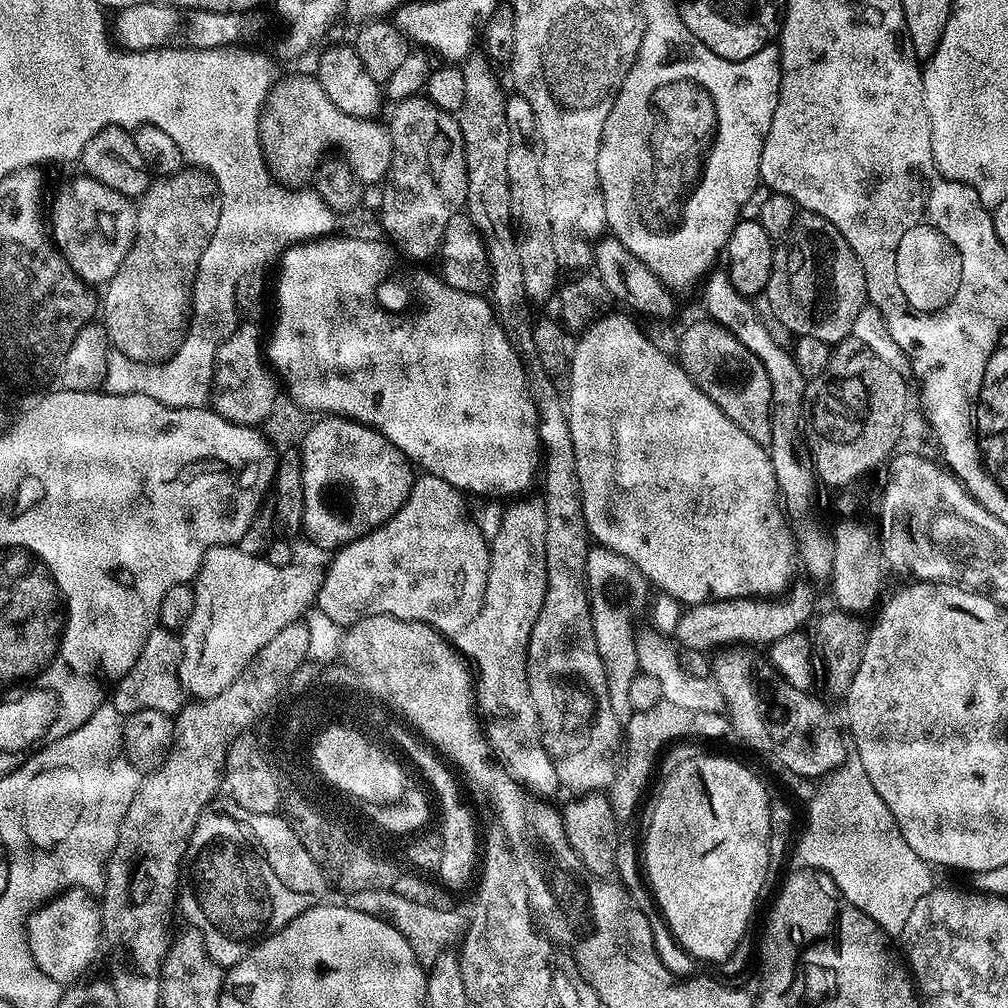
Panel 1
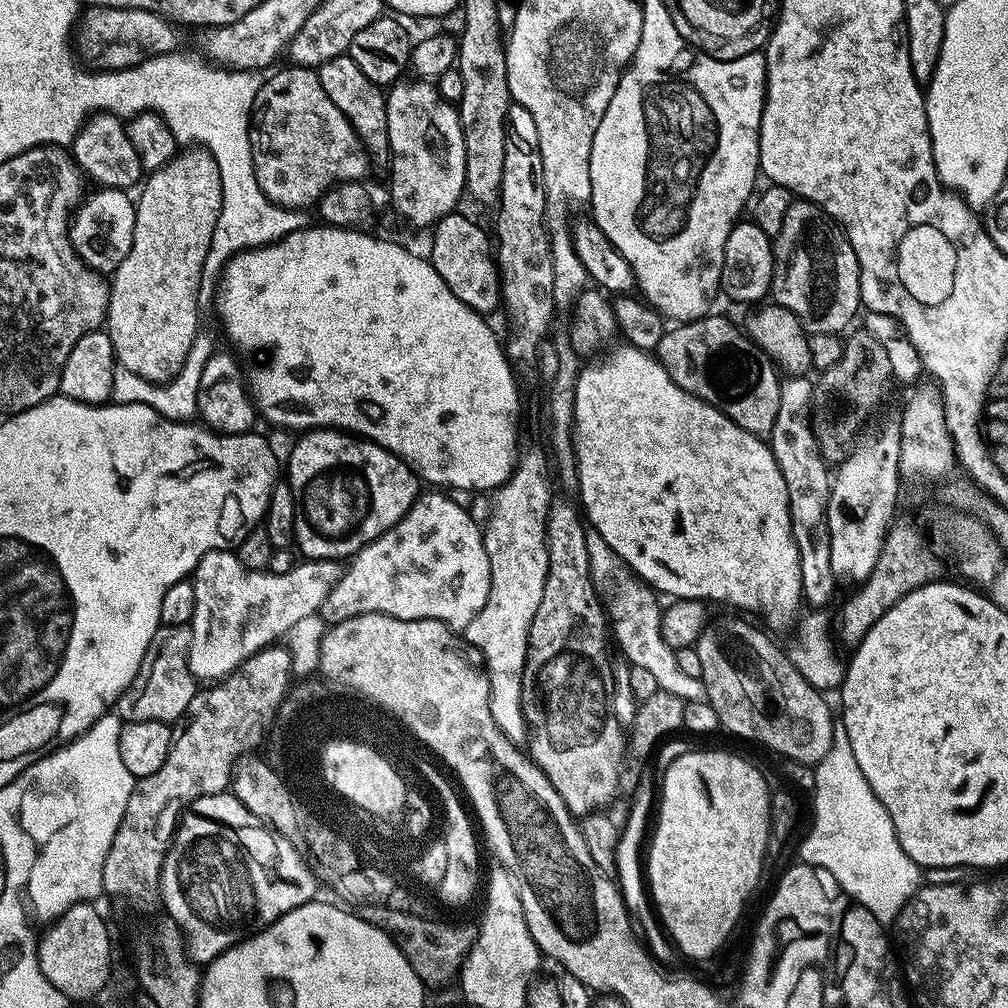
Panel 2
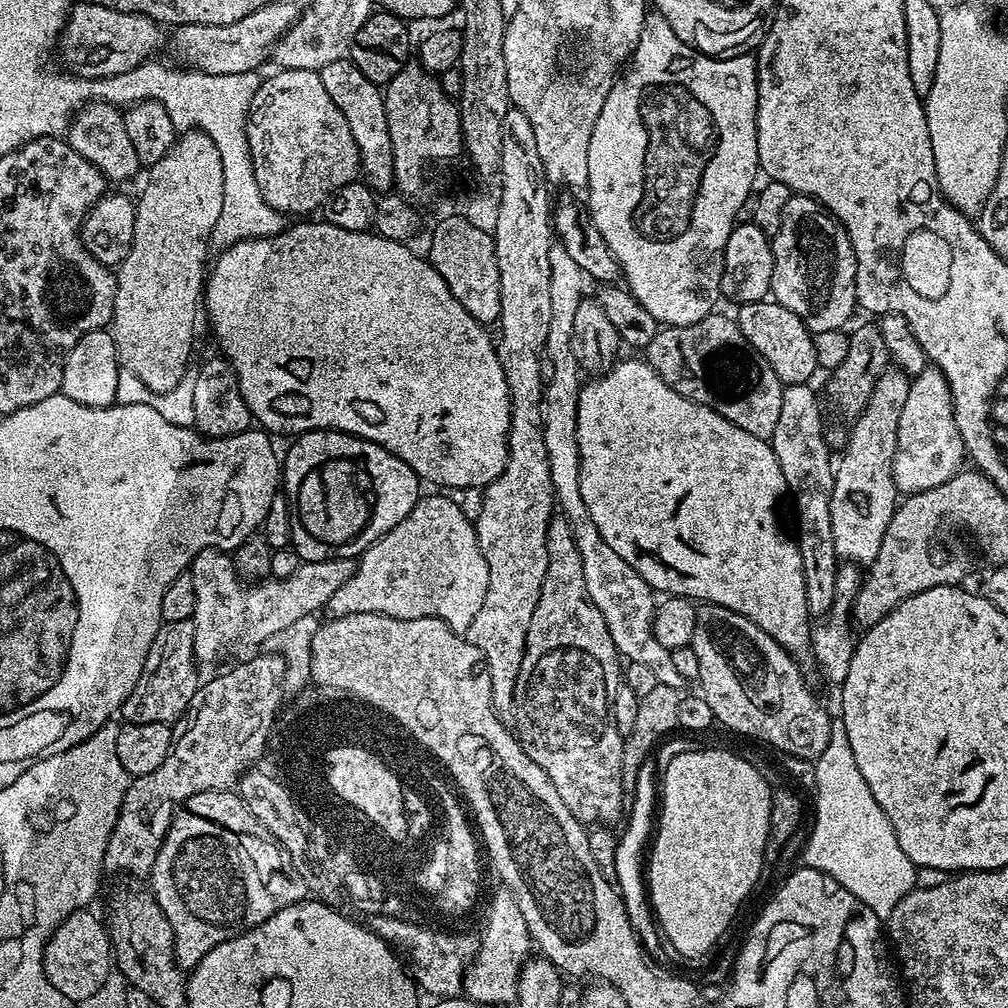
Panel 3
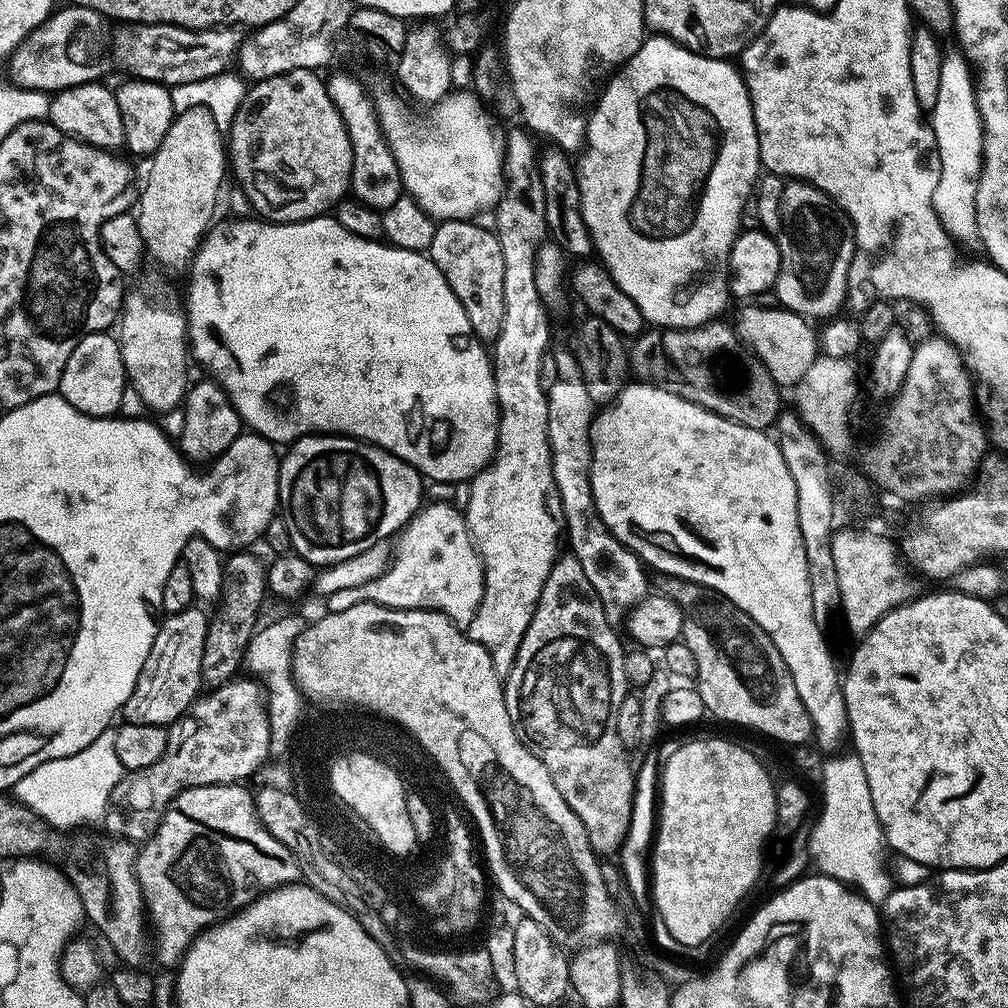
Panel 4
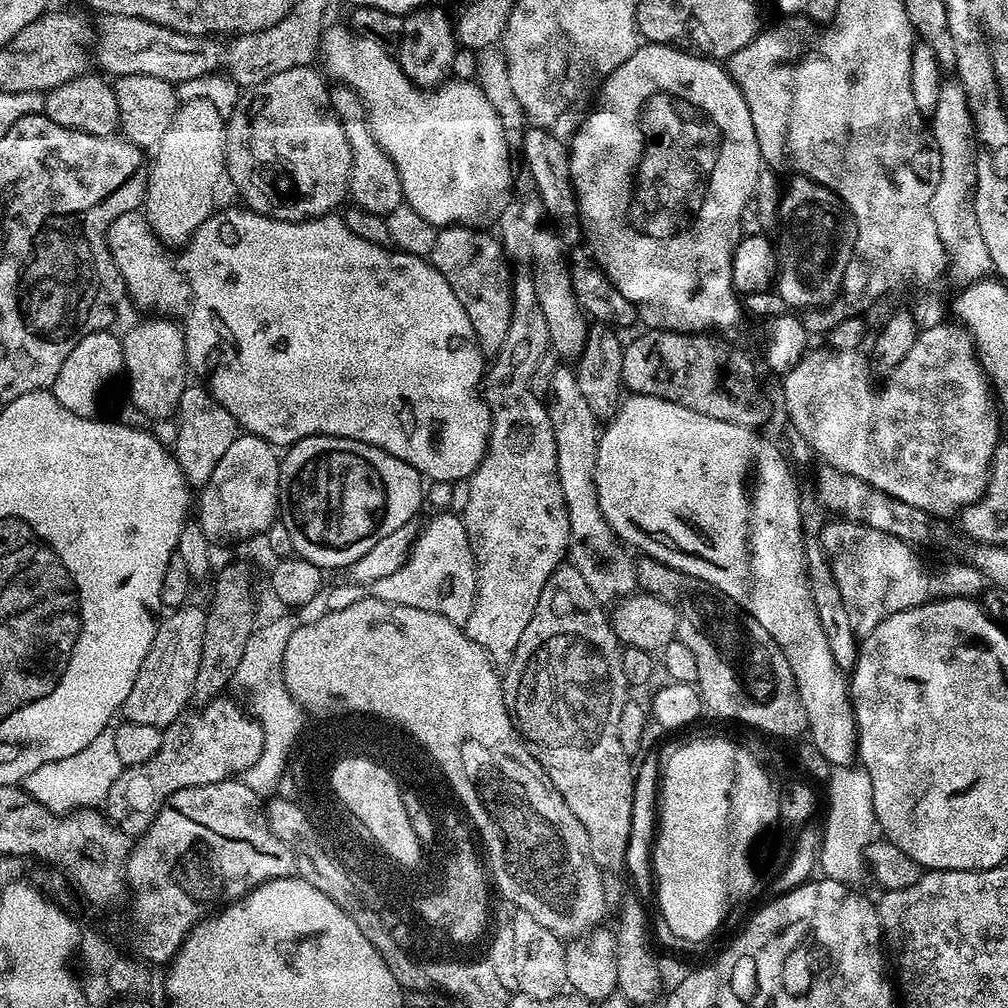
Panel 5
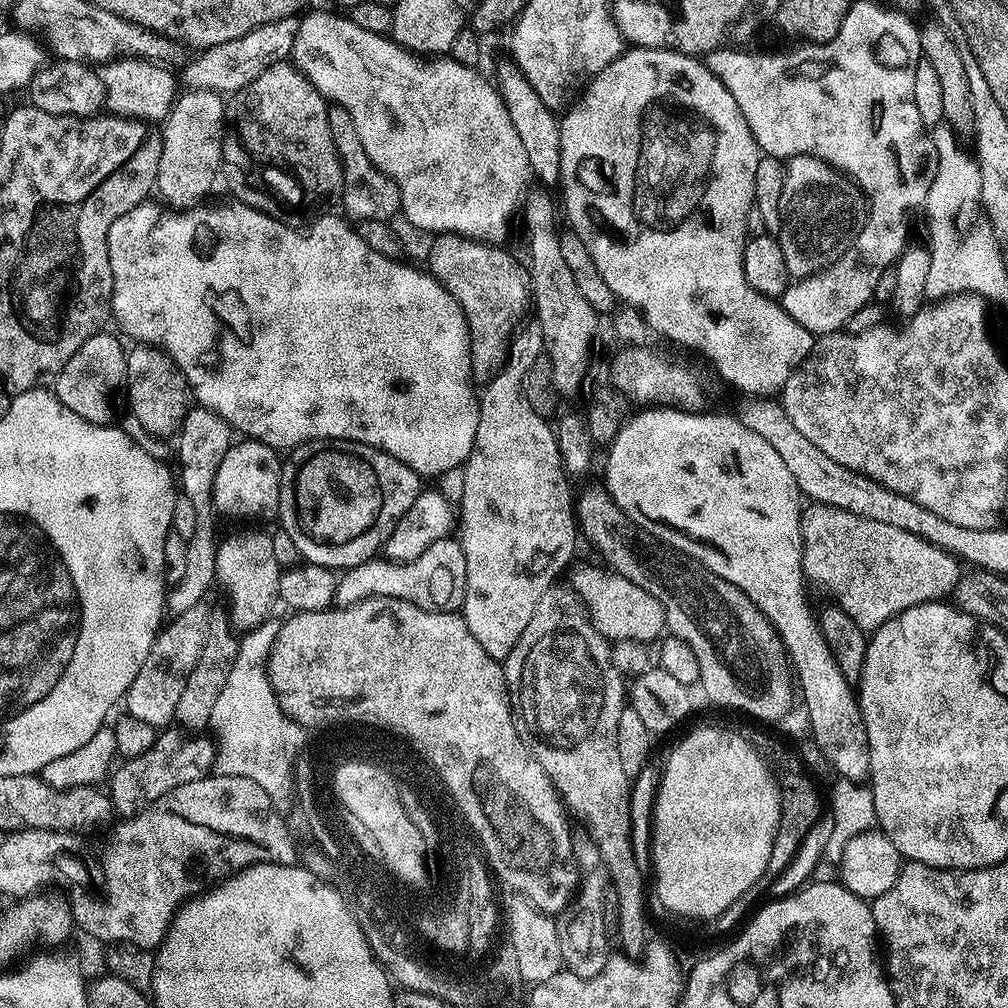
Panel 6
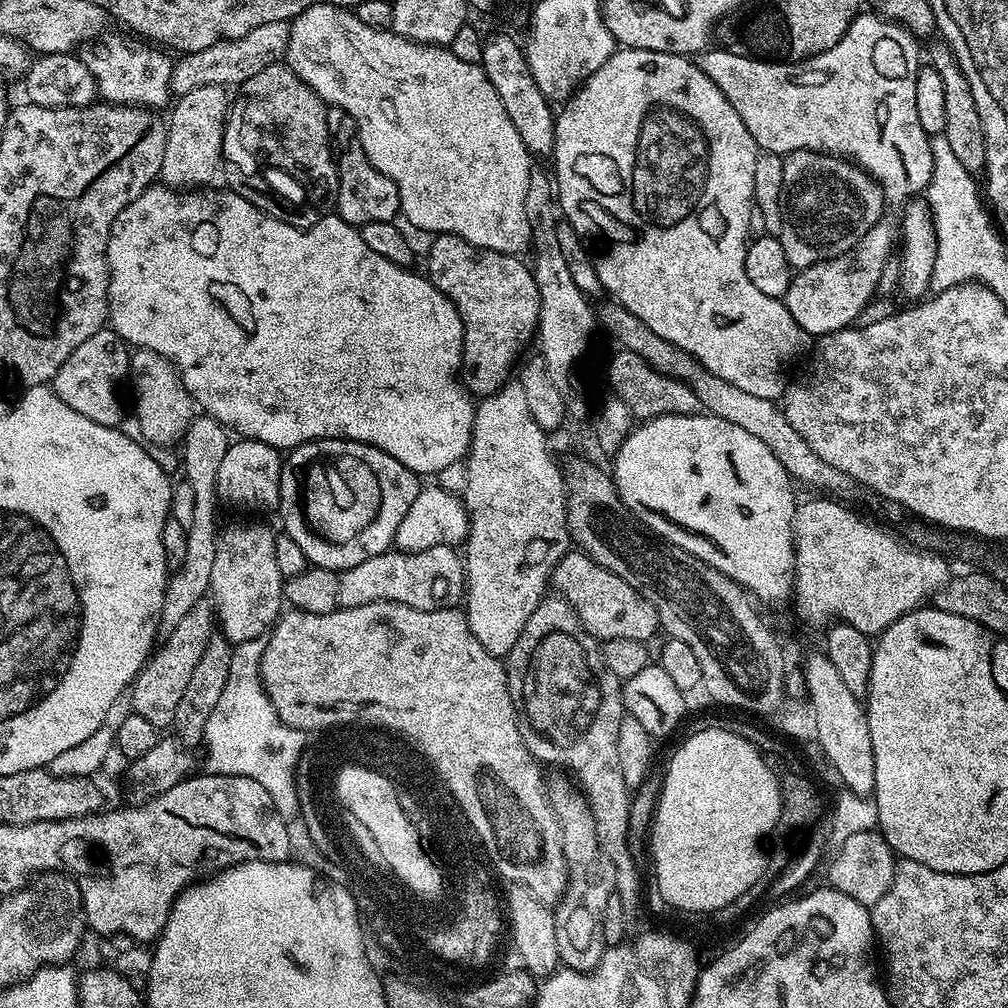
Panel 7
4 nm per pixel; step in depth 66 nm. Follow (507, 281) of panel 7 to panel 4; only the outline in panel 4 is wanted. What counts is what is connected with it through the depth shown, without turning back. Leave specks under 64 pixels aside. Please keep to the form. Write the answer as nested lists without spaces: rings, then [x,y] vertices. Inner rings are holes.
[[[471,219],[460,220],[460,297],[462,310],[470,318],[470,326],[476,335],[485,342],[495,341],[502,330],[504,317],[504,295],[502,278],[506,275],[506,266],[502,266],[502,246],[491,227],[483,228],[472,224]]]

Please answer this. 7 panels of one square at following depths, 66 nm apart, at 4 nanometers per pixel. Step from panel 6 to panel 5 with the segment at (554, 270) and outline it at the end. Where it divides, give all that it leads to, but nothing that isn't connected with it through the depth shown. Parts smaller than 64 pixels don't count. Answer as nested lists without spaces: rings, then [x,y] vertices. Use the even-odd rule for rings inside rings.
[[[542,230],[538,234],[534,234],[530,271],[536,297],[538,298],[538,306],[546,318],[546,330],[548,331],[548,342],[551,351],[561,361],[576,362],[579,361],[584,349],[590,320],[581,311],[579,302],[576,301],[574,290],[571,288],[570,260],[566,254],[564,257],[564,252],[566,252],[566,246],[555,231]]]

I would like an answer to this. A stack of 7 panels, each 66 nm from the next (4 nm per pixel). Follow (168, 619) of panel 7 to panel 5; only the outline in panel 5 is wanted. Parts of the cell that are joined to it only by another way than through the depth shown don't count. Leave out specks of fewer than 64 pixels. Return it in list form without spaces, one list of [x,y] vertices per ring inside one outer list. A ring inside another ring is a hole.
[[[188,386],[185,387],[180,399],[175,420],[177,428],[174,455],[176,461],[180,463],[184,479],[192,486],[207,485],[208,479],[214,474],[214,466],[218,466],[222,454],[226,454],[226,450],[230,450],[230,446],[234,446],[238,435],[236,419],[232,417],[230,410],[226,410],[226,406],[222,406],[222,402],[212,396],[207,387],[192,388],[192,386]]]

